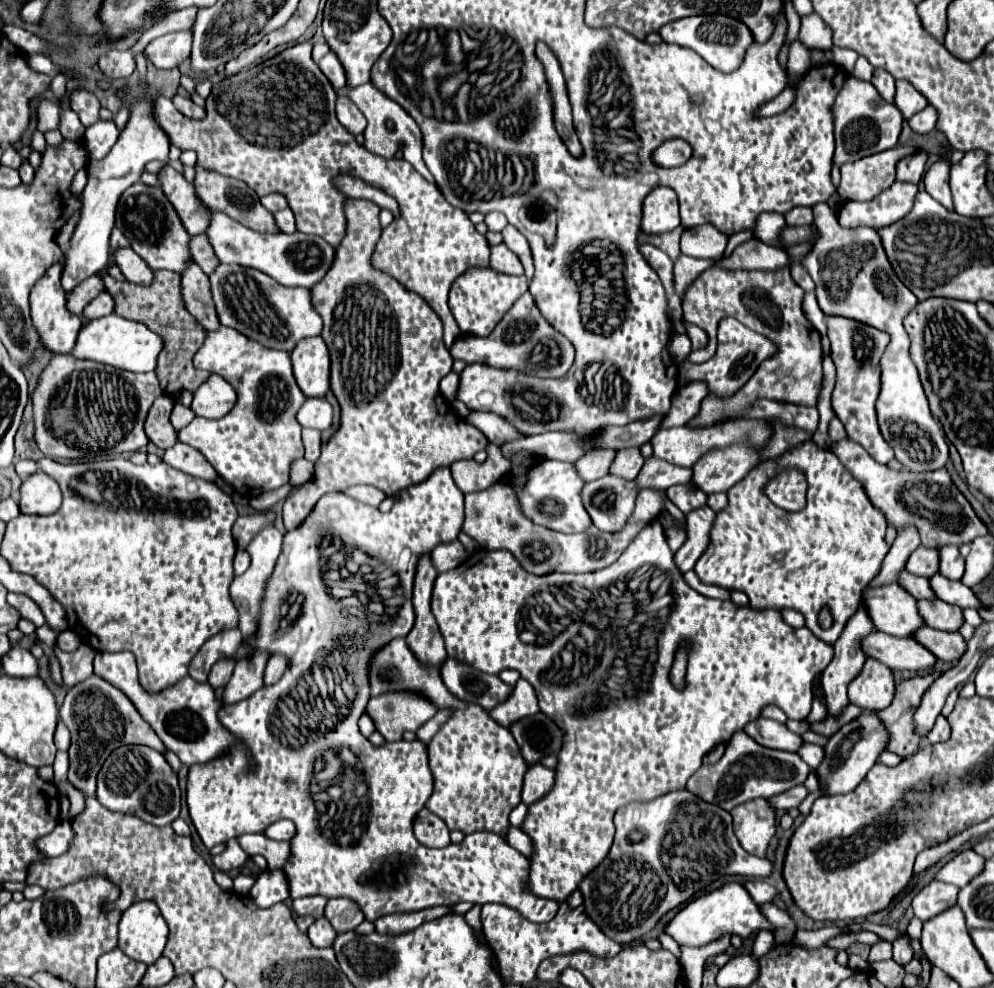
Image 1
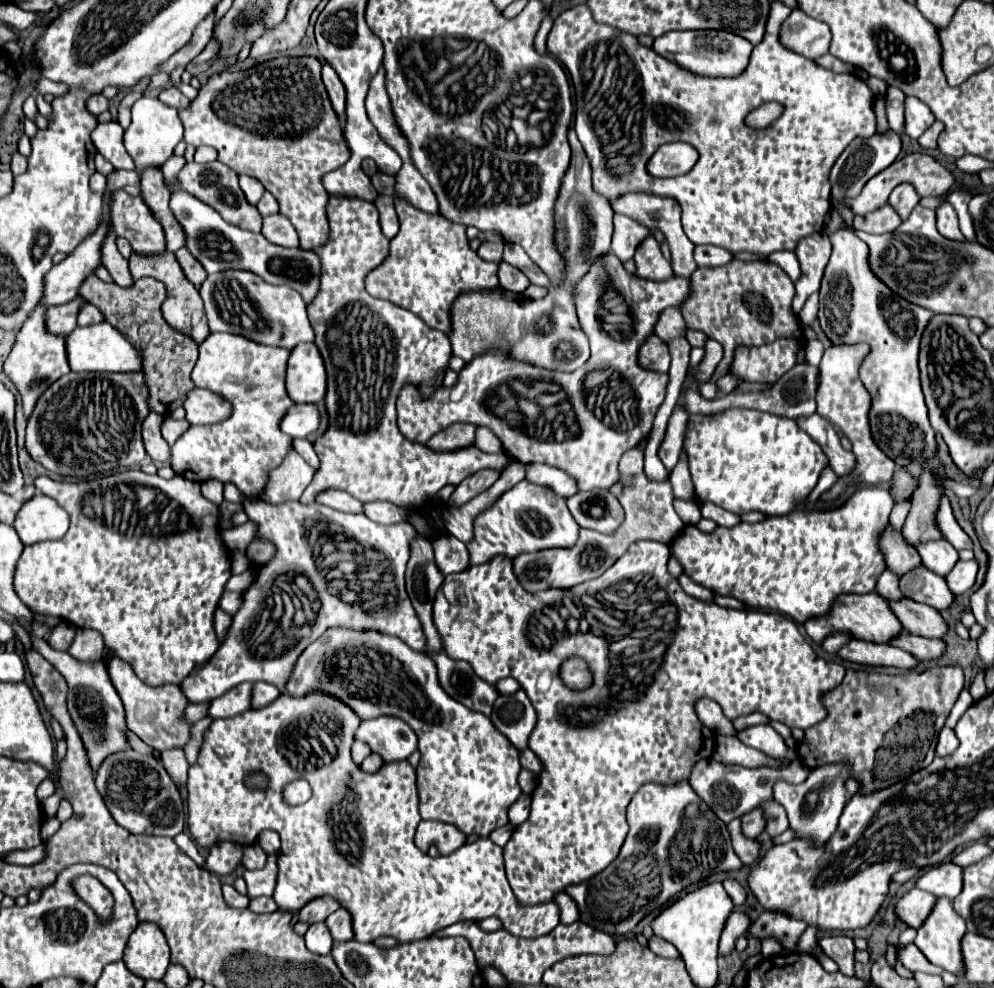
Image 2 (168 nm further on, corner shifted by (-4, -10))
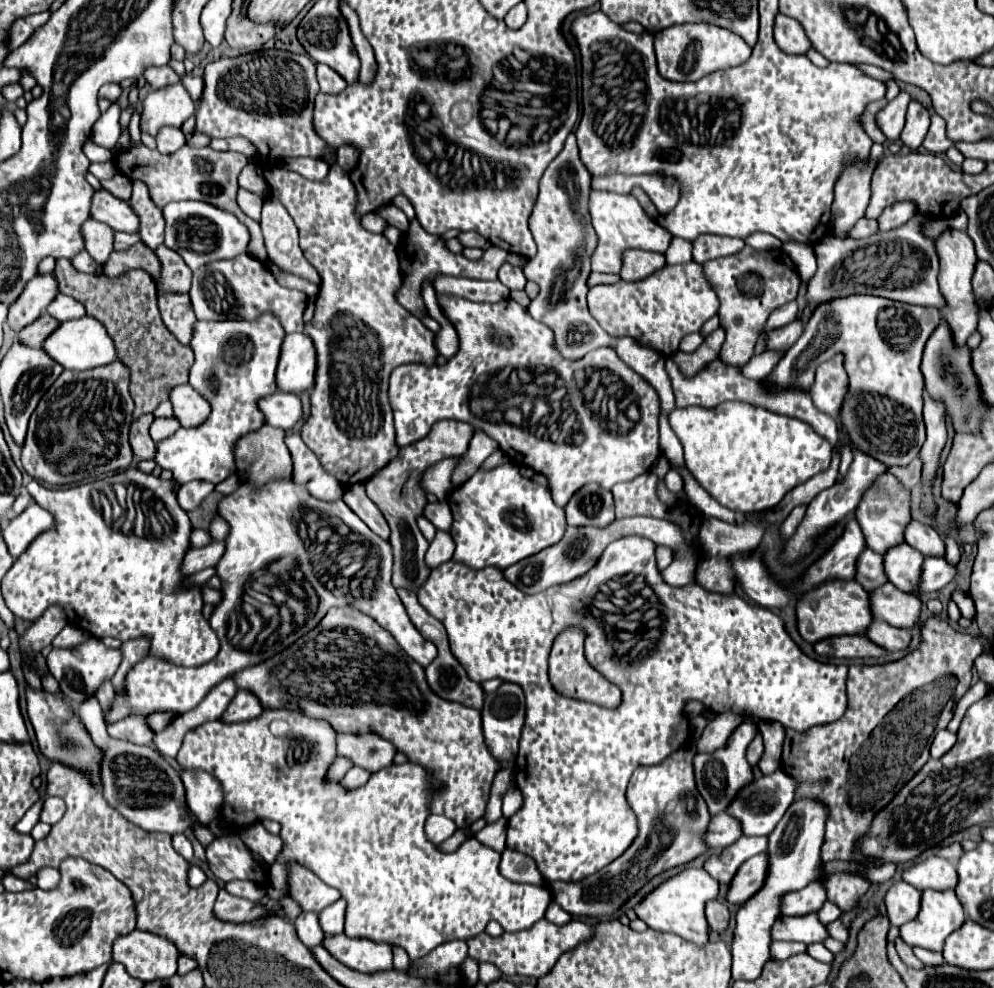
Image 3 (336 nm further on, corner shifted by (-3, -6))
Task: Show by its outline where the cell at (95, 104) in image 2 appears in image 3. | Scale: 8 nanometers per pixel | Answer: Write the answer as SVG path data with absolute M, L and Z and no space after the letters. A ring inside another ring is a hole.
M105 84L101 90L99 90L99 98L107 98L109 102L115 102L121 94L121 88L119 84Z

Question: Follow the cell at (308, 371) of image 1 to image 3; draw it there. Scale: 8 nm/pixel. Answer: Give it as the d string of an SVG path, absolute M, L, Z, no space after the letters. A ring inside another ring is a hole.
M287 334L277 366L277 386L283 392L301 394L315 384L315 346L307 334Z

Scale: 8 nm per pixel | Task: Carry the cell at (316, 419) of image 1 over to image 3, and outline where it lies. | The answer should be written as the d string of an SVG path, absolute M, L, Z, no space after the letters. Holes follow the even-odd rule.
M275 392L259 400L259 408L265 414L267 424L283 430L291 430L303 416L303 406L299 396L287 392Z

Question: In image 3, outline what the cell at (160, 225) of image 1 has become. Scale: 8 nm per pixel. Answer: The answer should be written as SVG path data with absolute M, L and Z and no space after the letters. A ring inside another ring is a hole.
M107 190L95 192L91 216L99 222L105 222L115 232L139 234L139 216L135 214L135 210L131 210L131 204Z

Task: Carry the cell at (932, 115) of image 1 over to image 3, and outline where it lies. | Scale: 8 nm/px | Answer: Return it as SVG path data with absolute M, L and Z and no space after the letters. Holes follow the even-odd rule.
M937 114L931 116L931 128L923 140L923 148L929 152L947 152L953 142L945 136L945 120Z

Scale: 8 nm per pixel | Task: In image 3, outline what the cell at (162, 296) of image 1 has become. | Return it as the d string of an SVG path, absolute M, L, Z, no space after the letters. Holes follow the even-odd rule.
M59 258L55 266L55 278L63 294L79 300L89 316L105 324L109 336L115 342L119 360L129 366L135 418L147 412L155 412L163 400L169 400L171 388L187 382L189 368L193 366L193 350L191 346L183 346L167 330L167 326L163 326L157 308L157 286L151 274L145 270L131 270L121 278L107 278L105 274L79 272L71 260Z

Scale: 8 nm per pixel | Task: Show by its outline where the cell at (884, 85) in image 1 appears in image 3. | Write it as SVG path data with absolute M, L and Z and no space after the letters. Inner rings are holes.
M899 92L897 98L893 98L879 114L877 114L877 122L879 128L883 130L883 134L887 136L887 140L897 140L901 130L903 130L903 122L905 122L905 114L907 114L907 104L909 104L909 94L907 92Z

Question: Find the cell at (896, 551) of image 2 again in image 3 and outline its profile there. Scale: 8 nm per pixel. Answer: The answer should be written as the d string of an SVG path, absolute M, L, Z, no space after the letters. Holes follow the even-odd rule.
M883 474L861 498L857 510L855 510L855 518L865 534L867 546L877 552L877 554L885 554L887 550L895 548L897 544L903 544L903 530L907 528L907 522L911 522L911 514L909 514L909 492L897 482L895 476L891 474Z

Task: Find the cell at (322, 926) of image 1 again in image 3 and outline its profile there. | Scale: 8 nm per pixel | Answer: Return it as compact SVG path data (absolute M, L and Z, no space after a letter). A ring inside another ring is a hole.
M303 912L297 920L295 920L295 928L299 934L299 940L307 946L307 948L315 948L323 944L323 930L319 926L319 916L315 912Z

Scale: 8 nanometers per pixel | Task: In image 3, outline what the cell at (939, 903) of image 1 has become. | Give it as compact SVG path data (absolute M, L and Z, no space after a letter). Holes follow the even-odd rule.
M907 882L893 884L885 896L889 922L893 926L903 926L911 922L911 918L919 914L919 902L921 902L921 890L915 890Z

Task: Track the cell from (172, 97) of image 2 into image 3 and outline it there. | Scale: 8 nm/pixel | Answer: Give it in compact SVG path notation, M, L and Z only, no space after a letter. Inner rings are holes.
M161 66L161 68L147 68L145 70L145 80L155 88L163 88L163 86L169 86L169 84L175 84L179 82L179 76L173 72L171 66Z

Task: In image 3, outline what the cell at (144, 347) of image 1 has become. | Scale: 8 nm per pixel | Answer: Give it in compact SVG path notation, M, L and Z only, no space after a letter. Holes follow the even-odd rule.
M83 316L79 320L67 320L63 322L43 344L43 350L59 362L67 370L89 370L97 366L105 366L117 360L115 344L111 342L111 336L107 334L105 326L97 322L97 318Z

